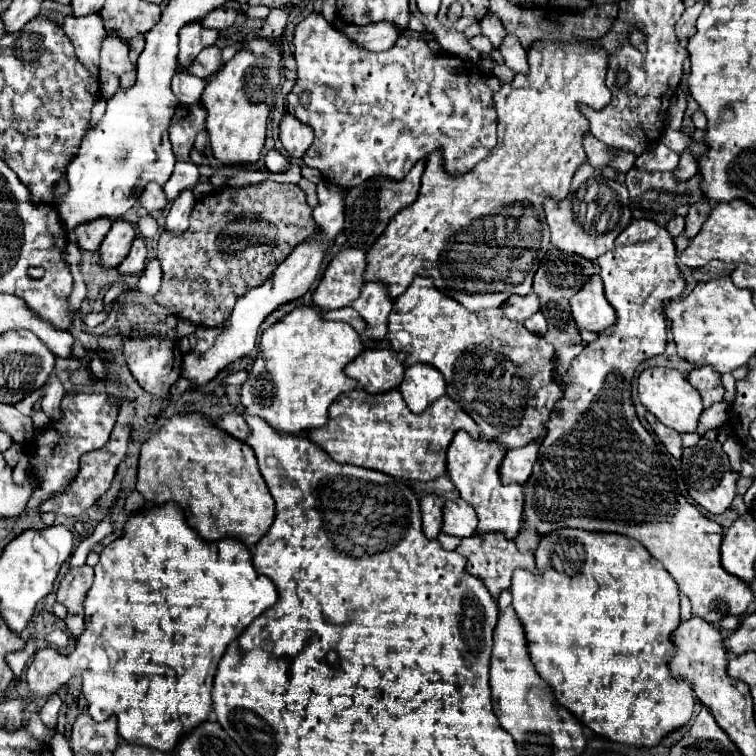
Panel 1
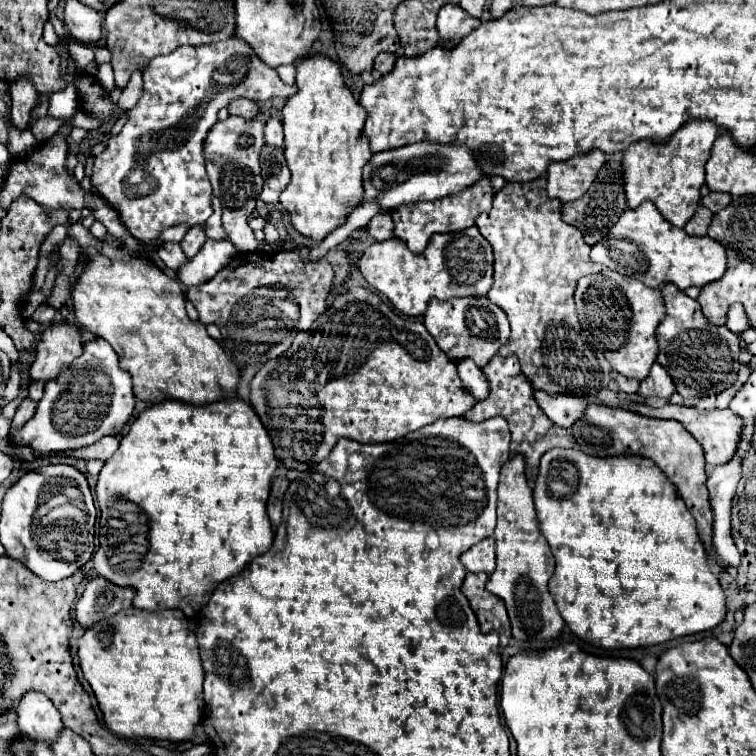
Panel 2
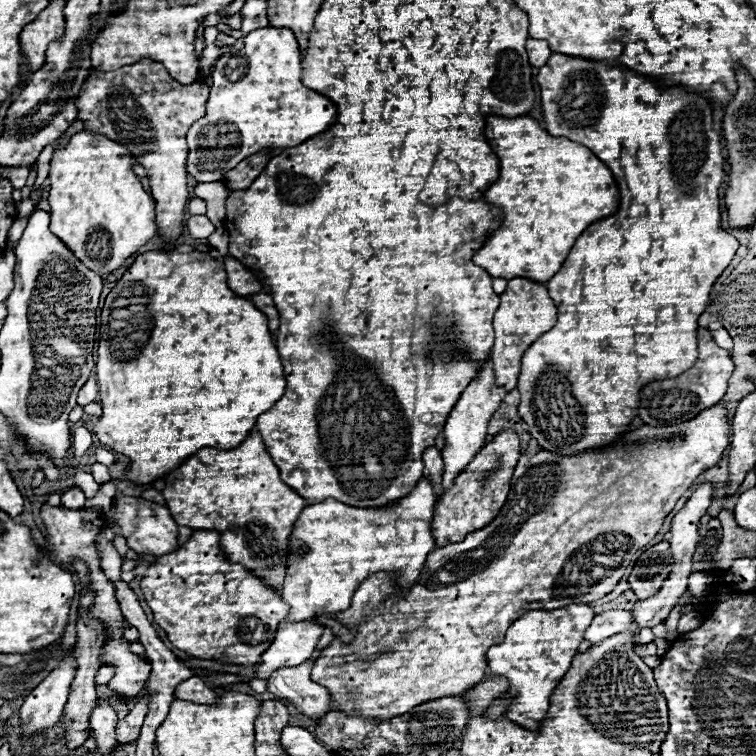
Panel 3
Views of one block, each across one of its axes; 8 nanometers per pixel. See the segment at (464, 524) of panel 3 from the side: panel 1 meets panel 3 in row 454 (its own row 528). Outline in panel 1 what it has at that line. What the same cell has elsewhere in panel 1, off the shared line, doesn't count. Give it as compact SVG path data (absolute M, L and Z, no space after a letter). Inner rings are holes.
M456 432L452 444L448 446L446 456L446 468L448 476L454 482L456 490L460 492L460 498L470 502L478 516L478 532L502 532L508 540L514 540L522 528L522 508L524 508L524 496L520 484L504 486L500 482L498 466L504 458L504 448L498 442L490 440L470 440L466 432Z

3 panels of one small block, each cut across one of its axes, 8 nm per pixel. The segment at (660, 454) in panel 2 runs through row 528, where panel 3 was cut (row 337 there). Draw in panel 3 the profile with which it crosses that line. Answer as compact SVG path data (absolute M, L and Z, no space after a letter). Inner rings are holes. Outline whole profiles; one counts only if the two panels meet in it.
M698 328L698 362L672 380L658 380L648 384L642 390L642 400L638 416L650 426L672 426L692 420L702 410L718 404L728 388L728 378L734 372L732 354L724 348L718 348L706 328Z

